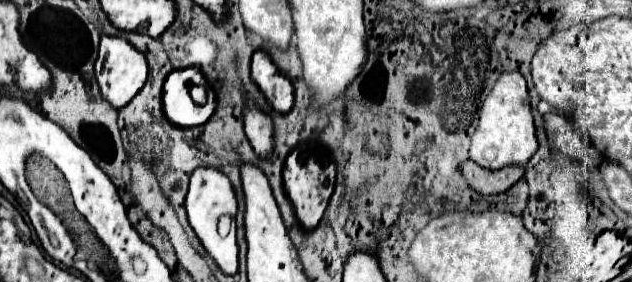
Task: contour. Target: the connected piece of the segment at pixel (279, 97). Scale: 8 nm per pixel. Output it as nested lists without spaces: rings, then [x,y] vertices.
[[[257,50],[253,54],[251,76],[255,84],[265,92],[269,104],[277,112],[289,112],[293,106],[293,84],[291,80],[273,64],[267,52]]]

